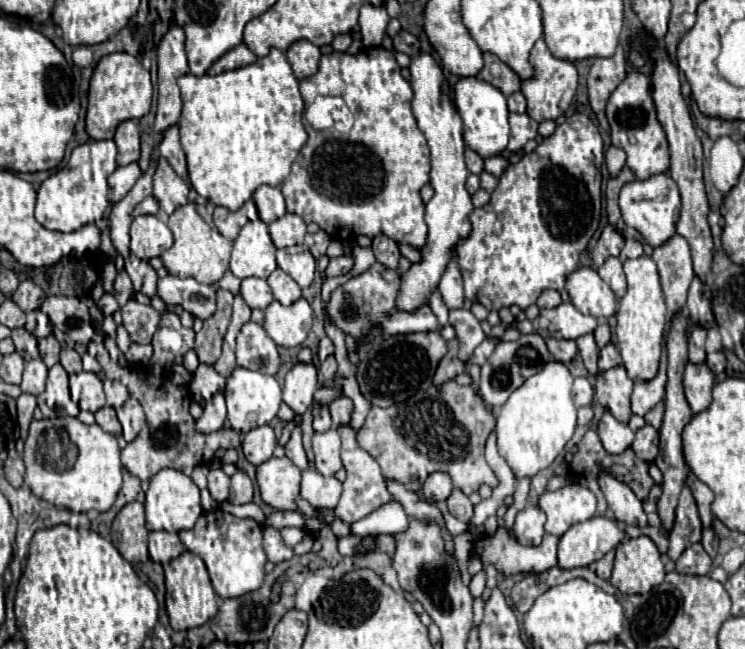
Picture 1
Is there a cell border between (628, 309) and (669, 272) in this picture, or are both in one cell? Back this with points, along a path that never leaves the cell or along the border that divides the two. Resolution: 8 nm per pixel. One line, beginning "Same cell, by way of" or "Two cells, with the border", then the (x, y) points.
Two cells, with the border (649, 254), (651, 258), (656, 262), (658, 268), (661, 288), (665, 297), (667, 307), (668, 323)

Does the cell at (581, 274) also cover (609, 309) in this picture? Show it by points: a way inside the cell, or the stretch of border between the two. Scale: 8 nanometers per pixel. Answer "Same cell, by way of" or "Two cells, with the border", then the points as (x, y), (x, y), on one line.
Same cell, by way of (608, 306)

